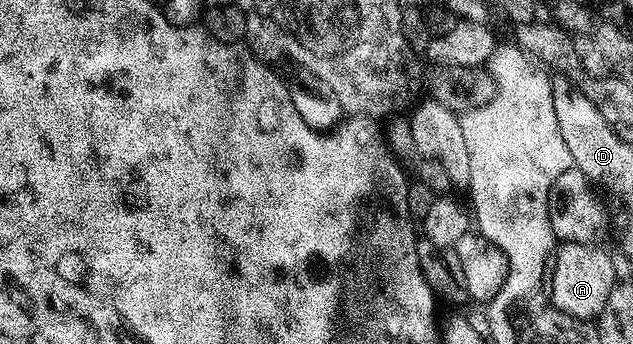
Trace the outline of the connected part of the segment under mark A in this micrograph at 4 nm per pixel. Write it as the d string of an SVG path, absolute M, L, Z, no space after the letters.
M561 242L552 252L550 274L546 279L546 287L552 290L551 306L570 317L595 320L602 309L606 309L606 301L610 301L610 293L617 282L612 256L600 245Z

